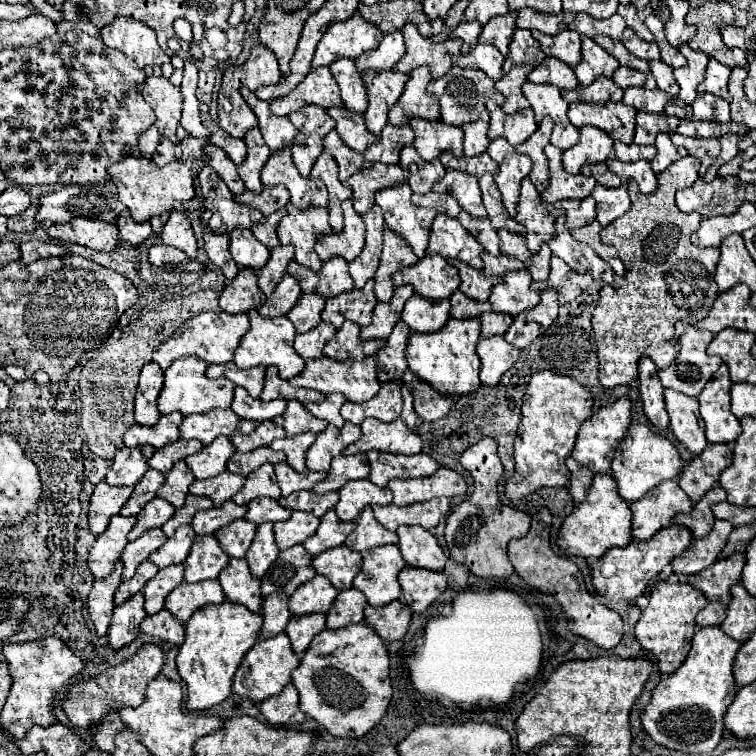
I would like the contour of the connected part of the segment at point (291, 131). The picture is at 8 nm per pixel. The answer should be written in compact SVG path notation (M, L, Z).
M241 88L241 96L249 104L249 108L255 112L255 116L259 118L259 130L261 130L263 140L267 142L271 154L293 144L293 140L297 136L297 128L291 124L291 120L287 116L283 116L283 118L273 116L269 110L269 102L257 100L257 96L247 88Z

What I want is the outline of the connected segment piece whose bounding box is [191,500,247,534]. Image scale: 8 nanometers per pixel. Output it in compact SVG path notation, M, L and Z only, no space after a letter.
M227 500L221 508L211 508L211 510L203 510L197 512L193 516L193 530L195 534L215 534L221 526L243 518L247 512L247 506L237 506L233 500Z

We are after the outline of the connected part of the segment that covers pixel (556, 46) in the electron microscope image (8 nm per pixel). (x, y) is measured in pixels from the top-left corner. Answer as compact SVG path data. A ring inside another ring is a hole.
M531 30L531 34L541 44L543 52L547 56L557 58L571 68L575 68L579 64L579 60L581 60L581 38L577 32L563 30L557 36L547 36L547 34L539 34L539 32Z

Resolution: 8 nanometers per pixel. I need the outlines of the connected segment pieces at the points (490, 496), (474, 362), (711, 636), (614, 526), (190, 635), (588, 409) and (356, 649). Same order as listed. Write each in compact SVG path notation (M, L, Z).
M491 438L479 440L475 446L461 454L461 466L473 476L473 494L459 502L447 516L445 544L449 548L449 558L465 564L473 576L481 578L509 578L513 566L507 558L507 544L513 538L523 538L531 528L531 516L503 506L497 496L497 484L503 474L503 466L497 456L497 442Z
M451 318L439 332L409 336L409 344L405 350L409 370L423 382L427 382L433 390L449 396L465 396L475 392L479 382L479 356L475 352L479 342L479 320L455 320Z
M719 626L699 628L695 632L685 662L655 686L649 704L641 712L643 728L655 744L689 754L713 752L717 748L723 732L723 714L735 698L731 668L739 646Z
M595 474L587 490L587 498L565 518L559 534L557 546L567 556L601 558L609 548L627 546L631 542L631 510L629 504L617 496L615 480L609 474Z
M227 600L219 606L205 606L189 618L185 624L185 642L177 654L177 672L187 684L187 710L207 710L231 696L235 670L247 650L257 642L261 624L261 614L253 614L247 608Z
M555 372L533 374L521 406L521 422L515 438L515 474L505 482L503 494L519 500L539 488L565 488L569 472L565 460L571 456L579 426L593 414L593 396L577 380Z
M353 624L349 628L319 632L305 650L305 656L299 662L299 666L291 672L291 682L297 688L301 710L315 722L325 726L333 736L359 738L367 734L383 718L393 694L389 680L389 656L385 644L377 636L377 632L373 632L373 628L369 628L367 624Z

